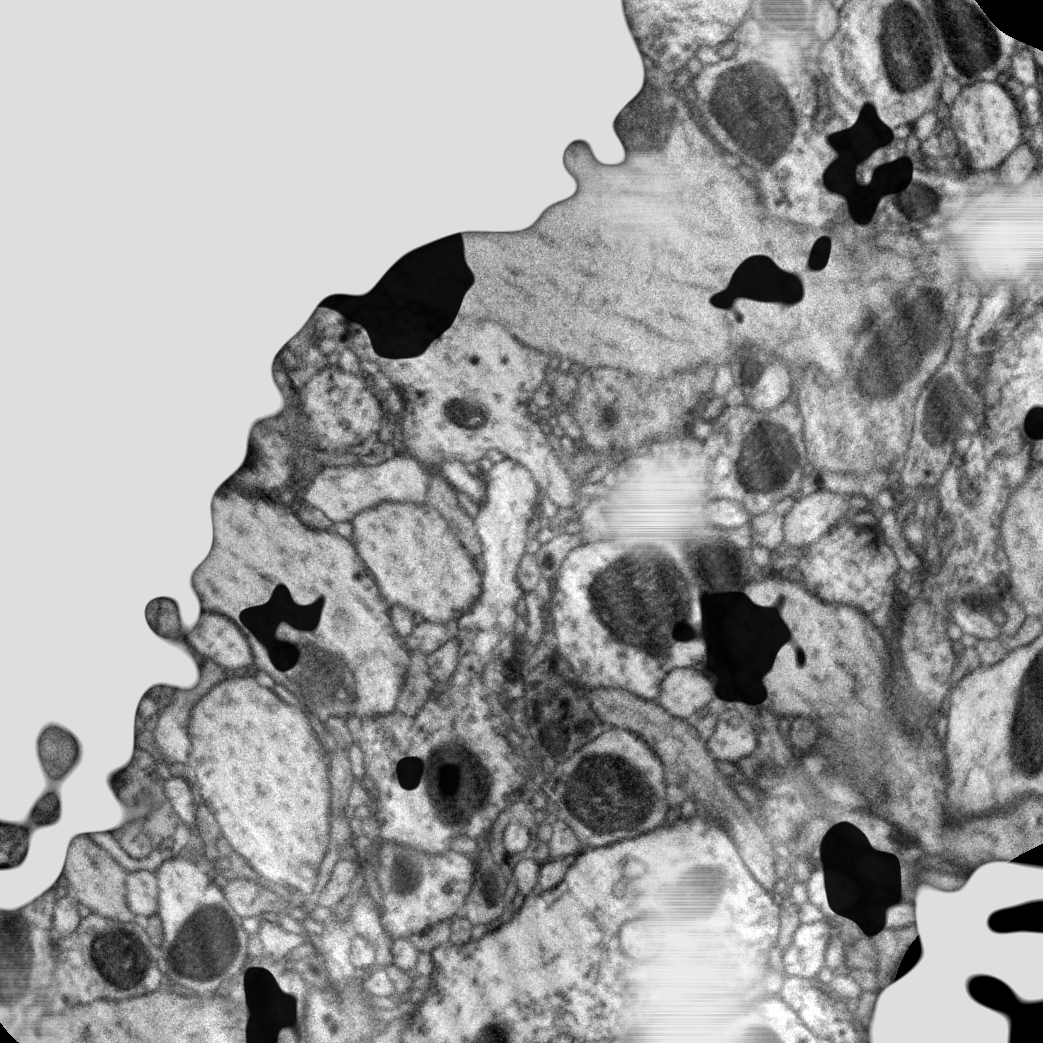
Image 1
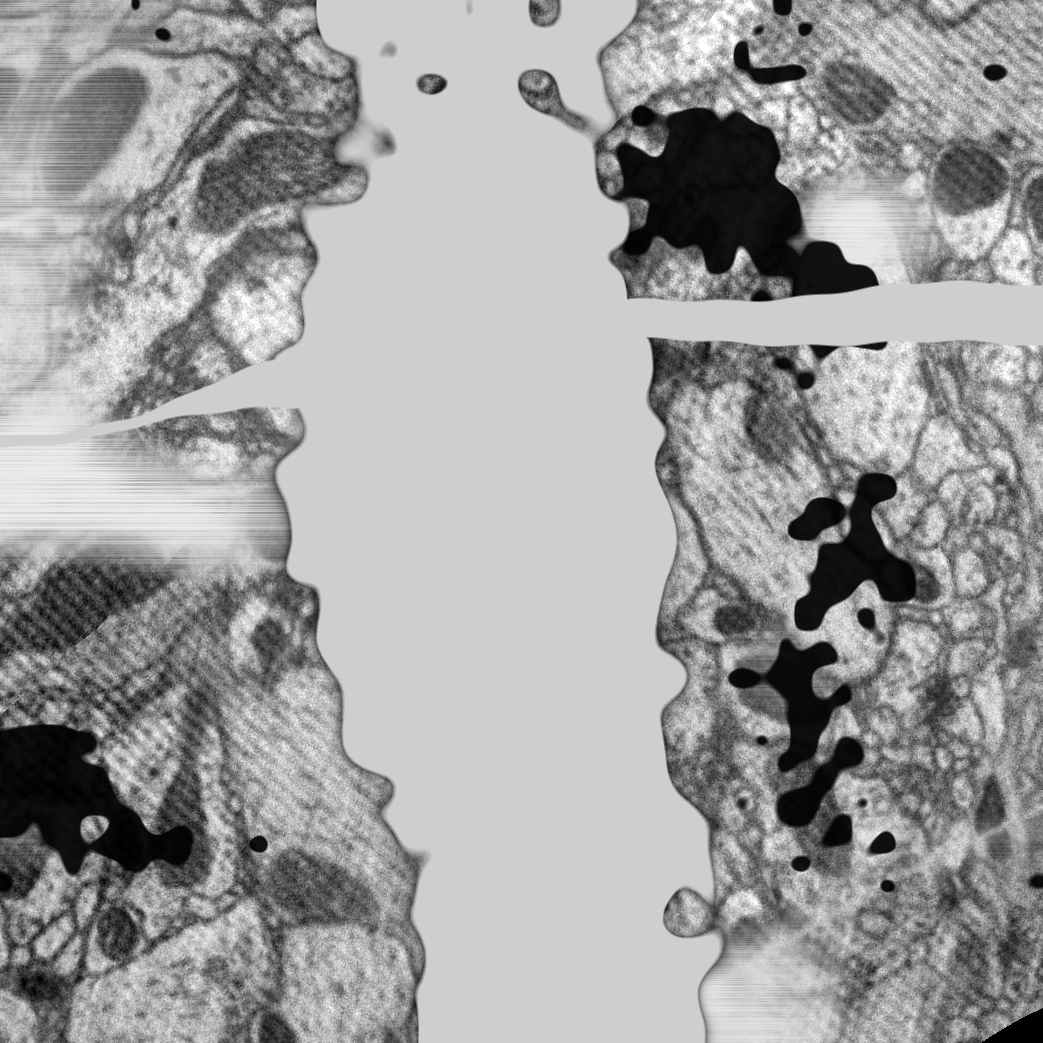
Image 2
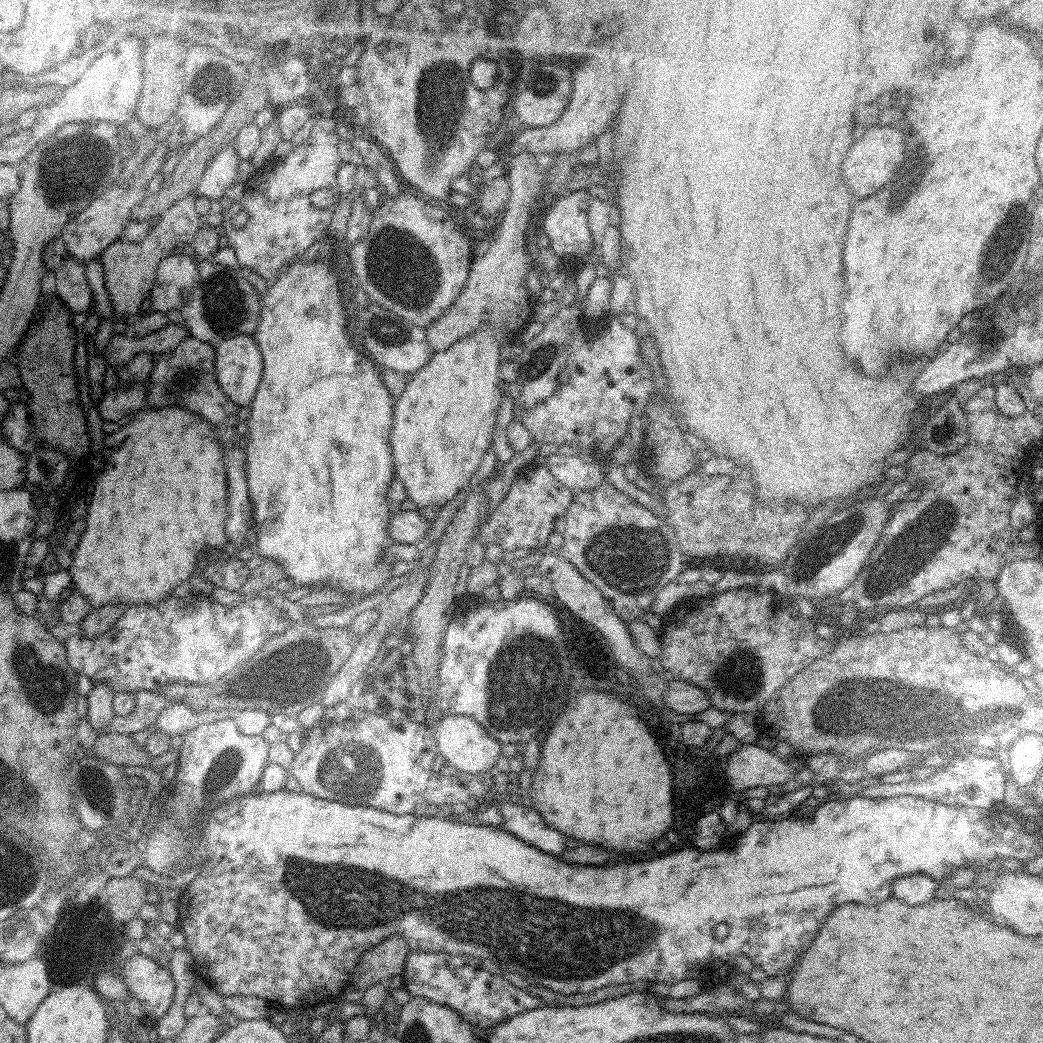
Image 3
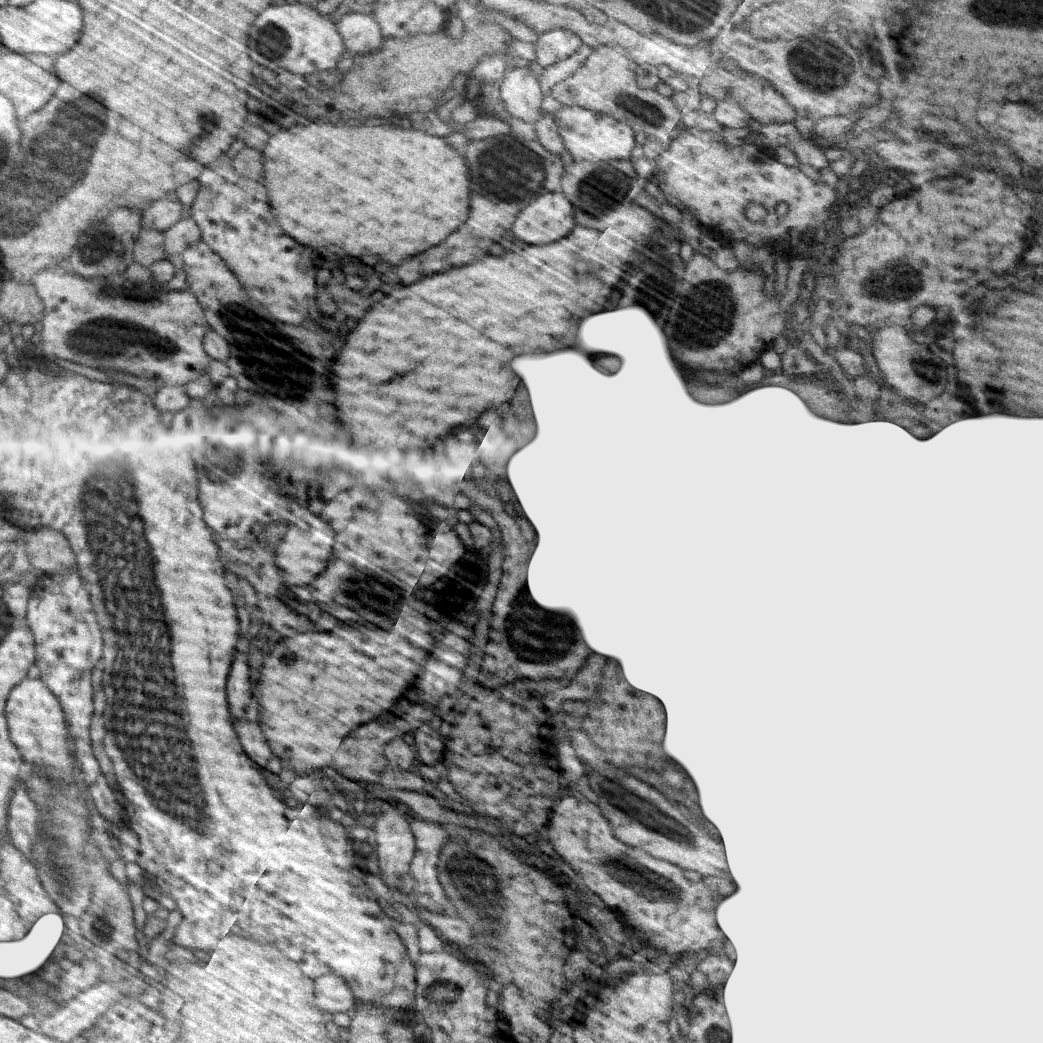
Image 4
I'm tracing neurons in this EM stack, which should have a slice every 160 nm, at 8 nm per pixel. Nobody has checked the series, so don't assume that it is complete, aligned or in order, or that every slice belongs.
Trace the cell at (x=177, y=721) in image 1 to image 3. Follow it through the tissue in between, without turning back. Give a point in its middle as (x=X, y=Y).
(x=118, y=403)

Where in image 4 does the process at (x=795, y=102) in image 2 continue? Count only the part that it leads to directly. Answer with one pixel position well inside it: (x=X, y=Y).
(x=163, y=212)

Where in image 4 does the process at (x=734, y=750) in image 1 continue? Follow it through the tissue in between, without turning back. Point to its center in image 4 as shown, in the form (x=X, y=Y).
(x=238, y=692)

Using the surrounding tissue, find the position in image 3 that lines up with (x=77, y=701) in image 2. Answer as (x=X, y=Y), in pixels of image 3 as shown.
(x=998, y=627)

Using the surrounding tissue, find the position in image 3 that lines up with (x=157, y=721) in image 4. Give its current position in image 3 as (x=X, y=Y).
(x=567, y=929)

